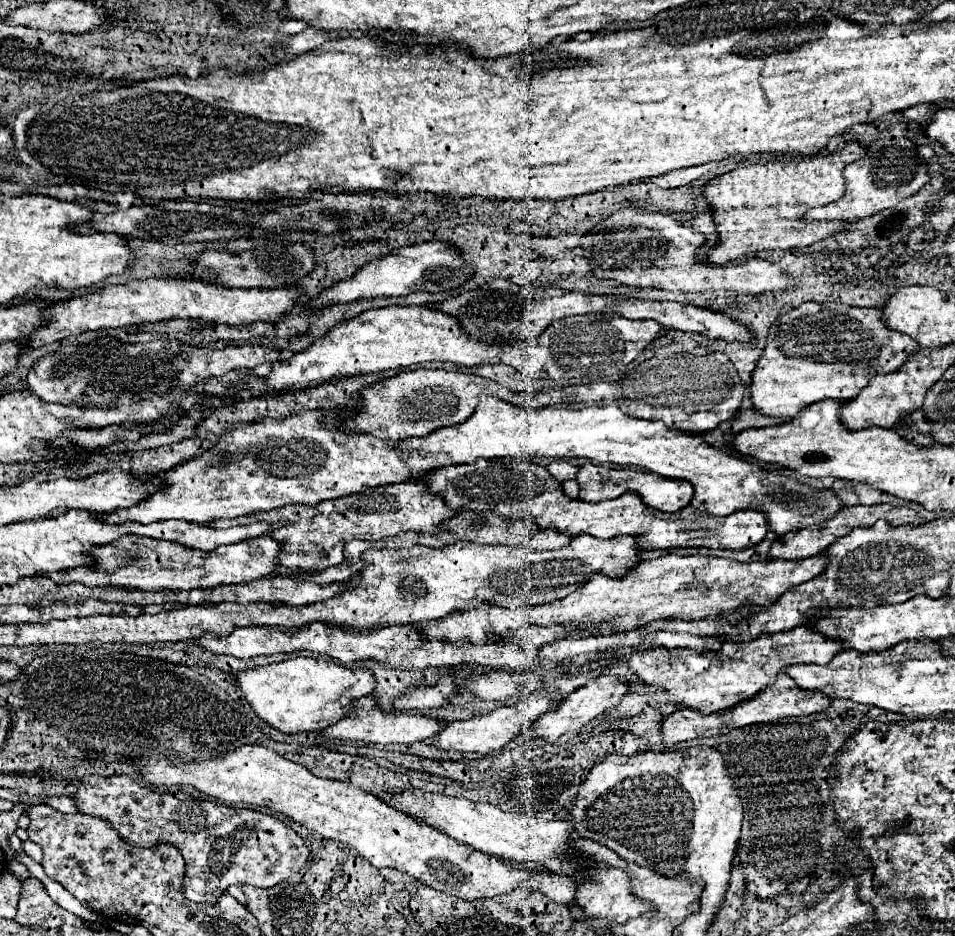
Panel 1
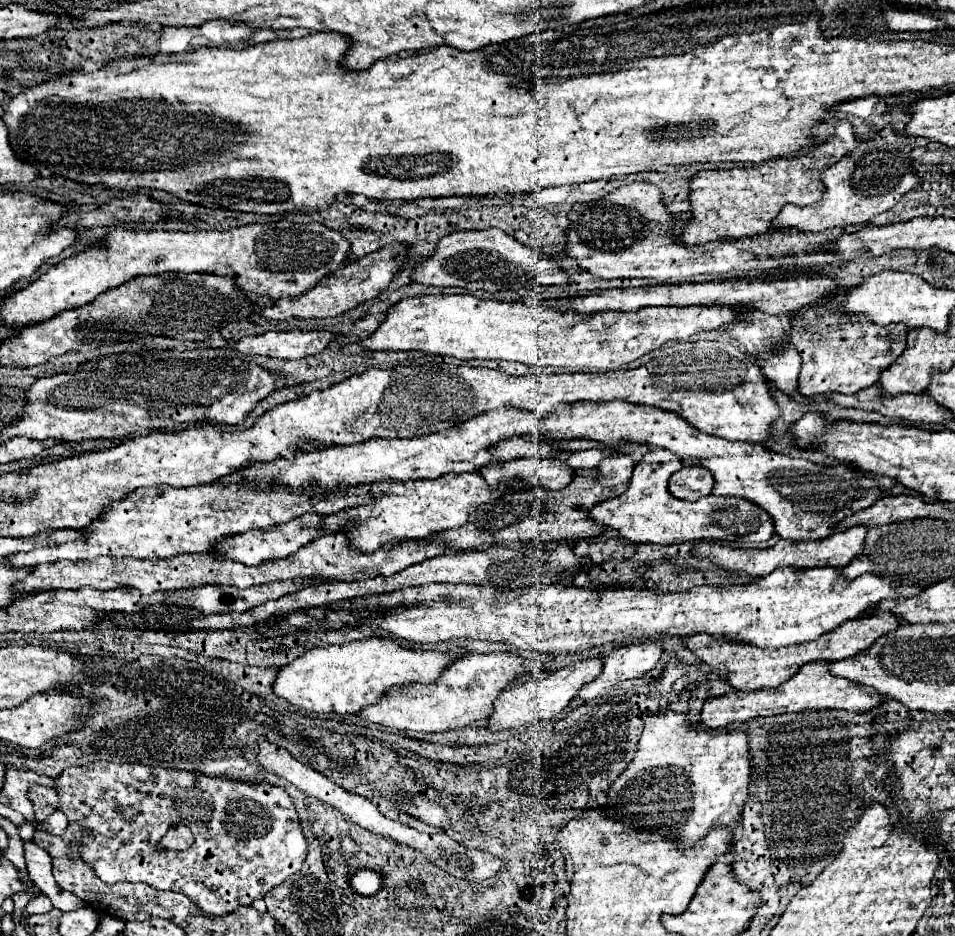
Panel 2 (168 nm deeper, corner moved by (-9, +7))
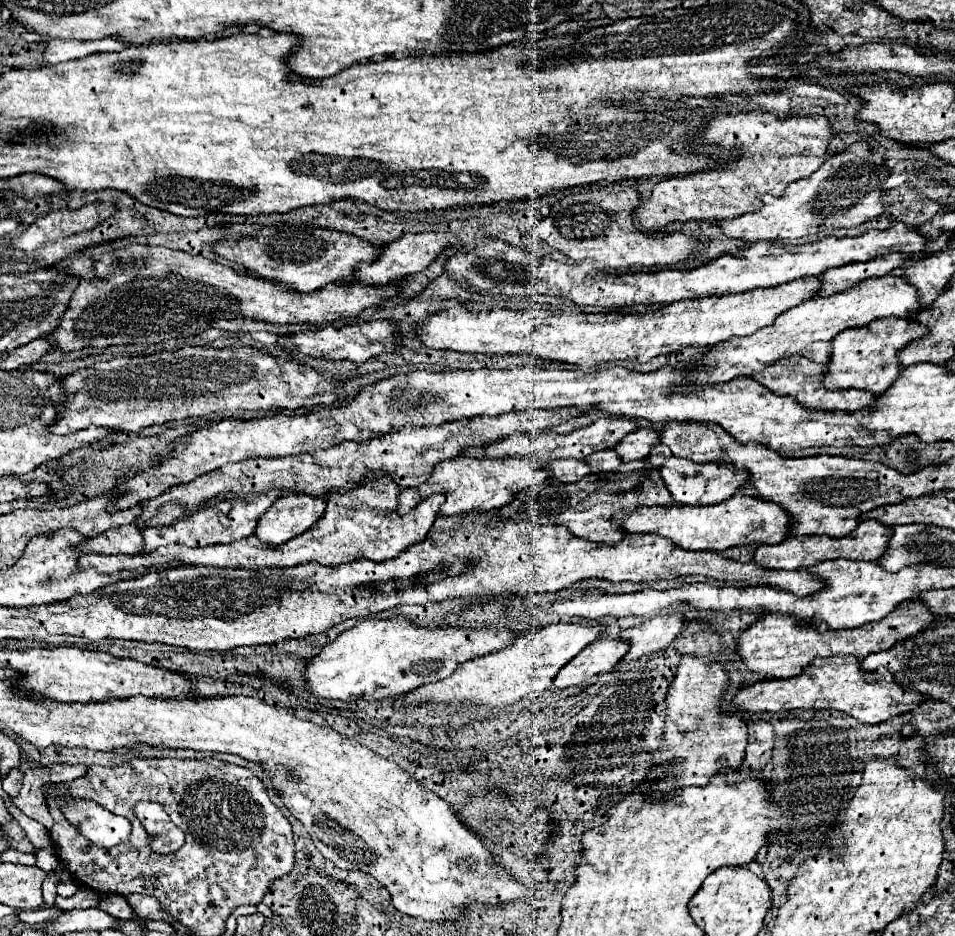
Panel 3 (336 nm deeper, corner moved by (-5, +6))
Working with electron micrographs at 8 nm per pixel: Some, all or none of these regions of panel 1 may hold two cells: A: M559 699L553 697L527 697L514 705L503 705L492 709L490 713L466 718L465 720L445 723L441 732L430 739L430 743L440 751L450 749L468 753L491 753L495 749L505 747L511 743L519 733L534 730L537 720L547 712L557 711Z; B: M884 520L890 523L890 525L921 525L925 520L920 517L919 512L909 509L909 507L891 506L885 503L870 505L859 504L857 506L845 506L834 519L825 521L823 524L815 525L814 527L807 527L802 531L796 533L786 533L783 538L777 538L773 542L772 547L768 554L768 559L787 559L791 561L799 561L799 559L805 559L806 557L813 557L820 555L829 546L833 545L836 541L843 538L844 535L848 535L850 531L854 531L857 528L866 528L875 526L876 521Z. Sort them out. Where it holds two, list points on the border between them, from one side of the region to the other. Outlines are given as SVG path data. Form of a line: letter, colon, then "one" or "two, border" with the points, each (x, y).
A: one
B: one

